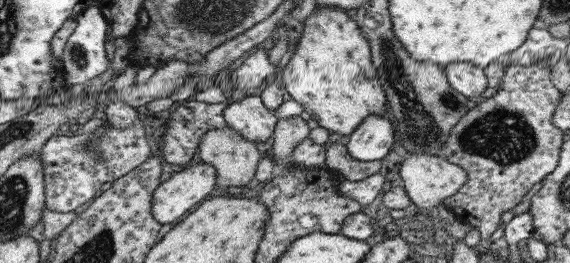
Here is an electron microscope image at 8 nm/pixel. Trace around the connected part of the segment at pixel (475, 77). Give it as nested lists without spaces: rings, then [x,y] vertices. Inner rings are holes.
[[[455,61],[447,63],[443,70],[448,84],[461,95],[468,98],[479,96],[487,89],[487,78],[482,68],[473,63]]]

